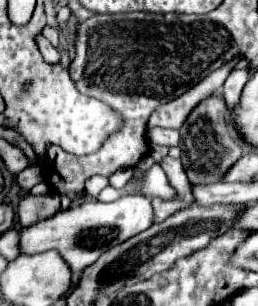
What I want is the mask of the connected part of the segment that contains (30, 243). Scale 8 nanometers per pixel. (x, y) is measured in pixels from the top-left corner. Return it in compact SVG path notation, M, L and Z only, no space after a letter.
M120 197L112 203L92 199L72 205L68 211L58 211L54 217L22 229L22 253L34 255L56 249L70 265L74 277L80 277L82 269L92 265L106 249L128 241L130 237L146 231L150 225L154 225L154 209L148 197Z

